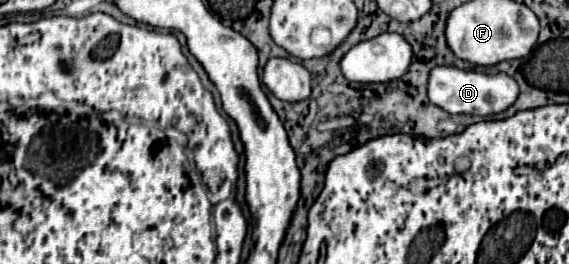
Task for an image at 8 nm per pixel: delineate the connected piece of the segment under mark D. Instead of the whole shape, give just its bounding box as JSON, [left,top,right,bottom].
[428,66,520,116]

